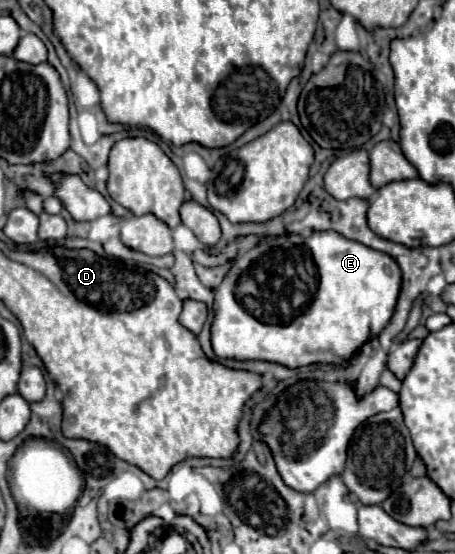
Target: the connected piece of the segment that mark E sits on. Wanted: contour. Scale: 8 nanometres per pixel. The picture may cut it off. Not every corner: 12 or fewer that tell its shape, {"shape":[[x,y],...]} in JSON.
{"shape":[[313,232],[213,290],[219,358],[349,360],[393,316],[397,262]]}

